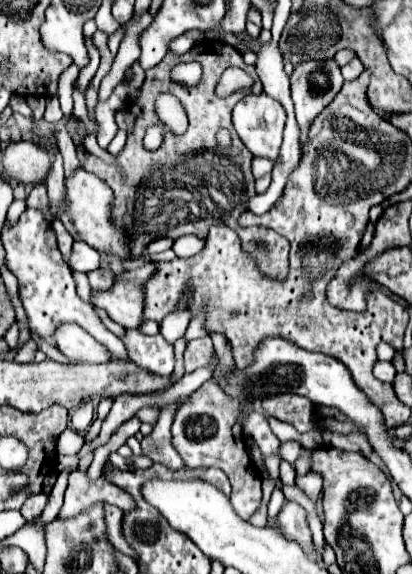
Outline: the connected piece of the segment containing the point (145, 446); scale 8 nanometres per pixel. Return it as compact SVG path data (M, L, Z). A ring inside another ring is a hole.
M190 396L186 398L178 398L176 402L172 402L170 406L162 408L160 418L154 426L154 430L142 438L142 454L148 456L152 462L164 464L170 470L178 470L178 468L186 468L180 454L176 452L176 448L170 442L170 426L172 426L172 416L176 412L178 406L186 404L190 400Z

